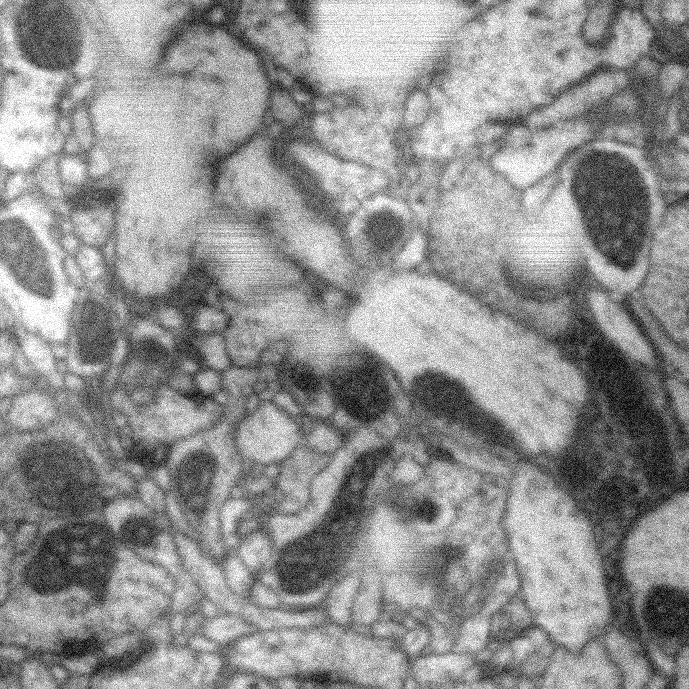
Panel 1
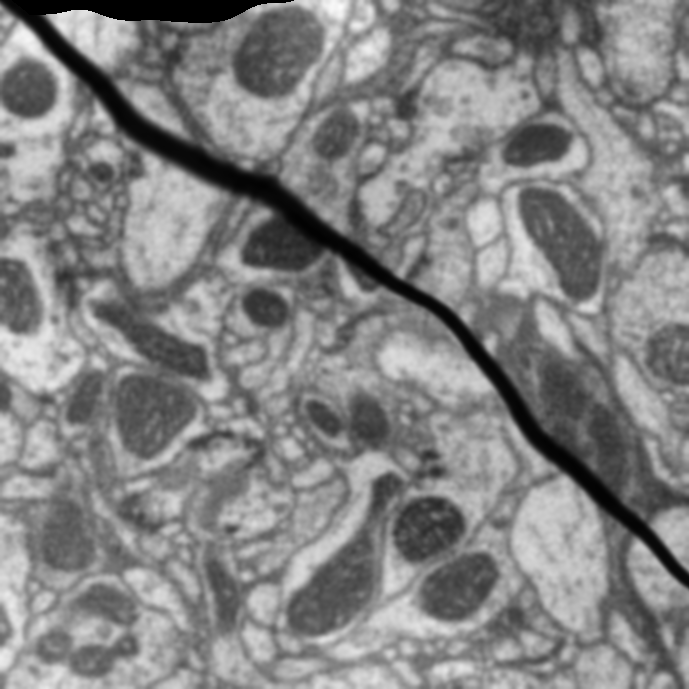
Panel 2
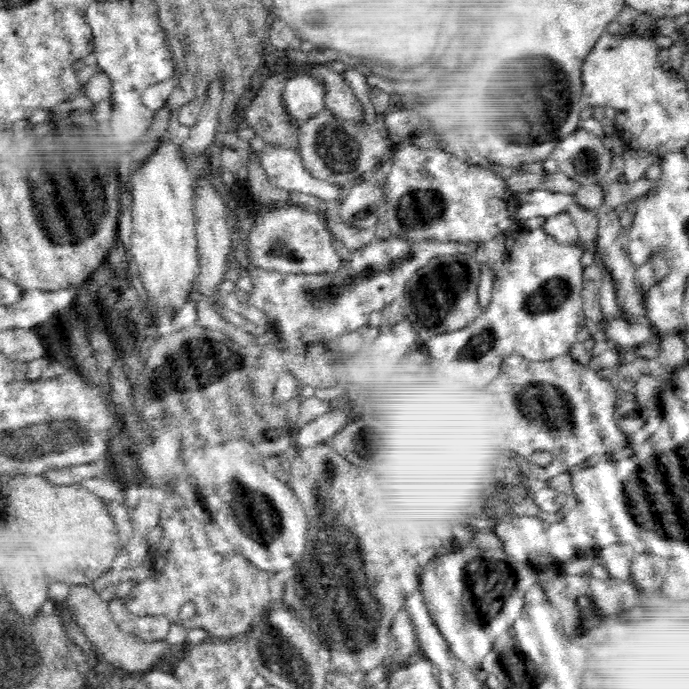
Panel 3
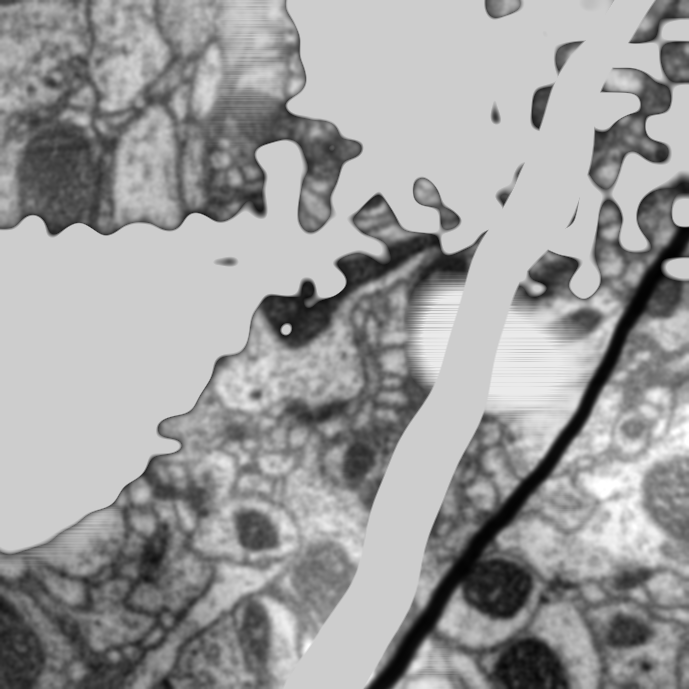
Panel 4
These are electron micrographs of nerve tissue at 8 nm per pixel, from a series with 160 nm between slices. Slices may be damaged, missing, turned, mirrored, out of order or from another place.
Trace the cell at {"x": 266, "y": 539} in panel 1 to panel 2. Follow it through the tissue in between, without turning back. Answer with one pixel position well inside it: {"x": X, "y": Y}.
{"x": 261, "y": 599}

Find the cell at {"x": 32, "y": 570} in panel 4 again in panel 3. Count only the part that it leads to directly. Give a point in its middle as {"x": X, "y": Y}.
{"x": 130, "y": 654}

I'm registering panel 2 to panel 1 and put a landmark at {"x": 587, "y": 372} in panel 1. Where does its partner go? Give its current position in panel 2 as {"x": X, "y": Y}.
{"x": 562, "y": 415}

